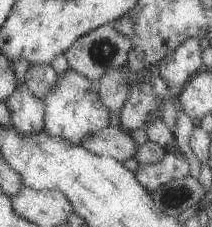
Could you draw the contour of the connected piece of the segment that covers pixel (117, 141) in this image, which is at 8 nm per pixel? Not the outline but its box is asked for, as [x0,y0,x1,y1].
[82,124,136,163]

